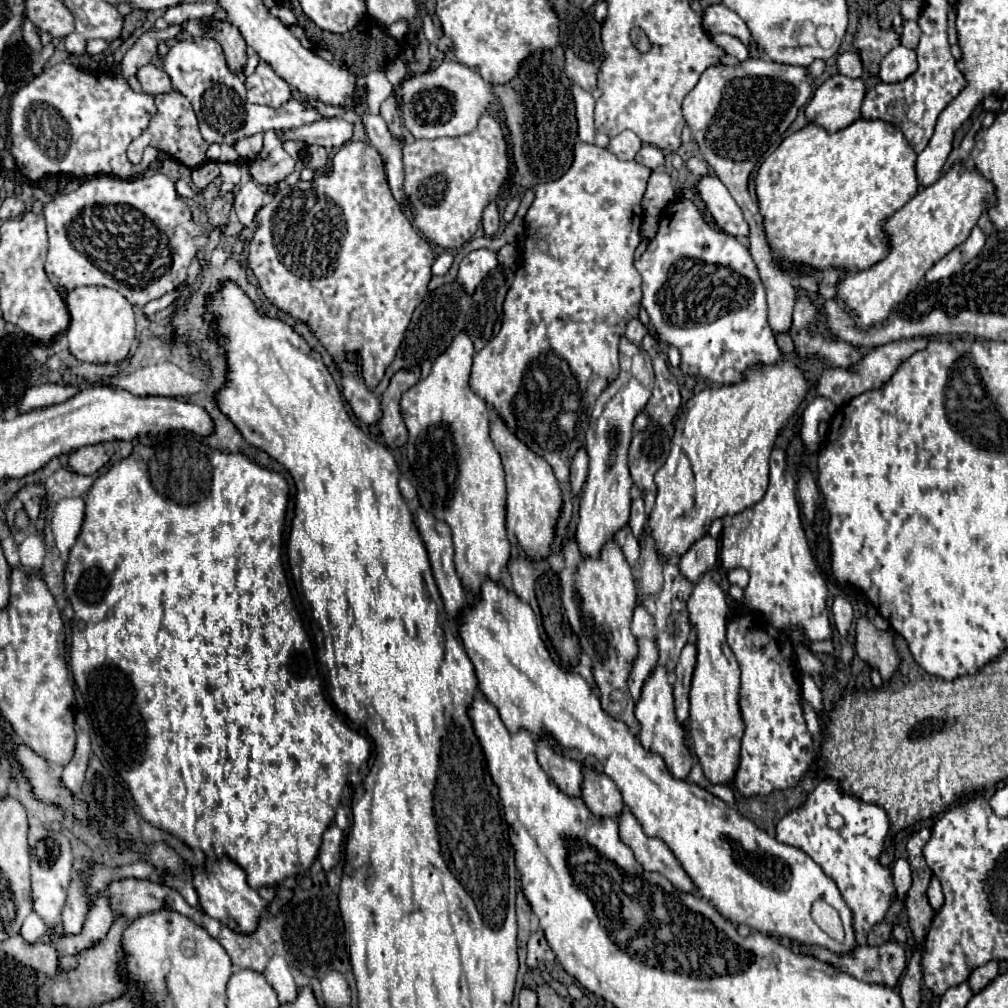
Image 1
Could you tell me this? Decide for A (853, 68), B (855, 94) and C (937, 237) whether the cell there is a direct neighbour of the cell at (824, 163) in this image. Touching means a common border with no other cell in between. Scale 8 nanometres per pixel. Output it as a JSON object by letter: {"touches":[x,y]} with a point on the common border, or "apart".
{"A":"apart","B":{"touches":[834,131]},"C":{"touches":[885,237]}}

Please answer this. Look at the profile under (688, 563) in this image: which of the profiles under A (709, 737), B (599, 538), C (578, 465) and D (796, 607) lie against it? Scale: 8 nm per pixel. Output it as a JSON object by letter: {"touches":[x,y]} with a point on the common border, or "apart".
{"A":{"touches":[703,575]},"B":"apart","C":"apart","D":{"touches":[718,553]}}

